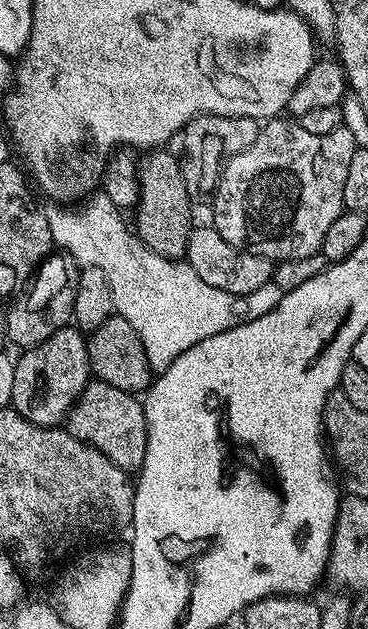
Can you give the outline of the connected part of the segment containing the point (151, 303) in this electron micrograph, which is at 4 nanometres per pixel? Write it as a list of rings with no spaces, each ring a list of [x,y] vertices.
[[[100,197],[93,205],[85,207],[82,211],[68,211],[68,206],[57,205],[61,207],[48,208],[45,211],[47,217],[47,225],[51,225],[51,237],[54,244],[64,254],[69,255],[81,267],[94,267],[95,269],[103,269],[103,273],[107,273],[107,281],[111,281],[111,297],[113,298],[113,309],[116,314],[122,315],[127,321],[127,325],[131,325],[131,329],[135,329],[135,333],[139,333],[139,341],[143,341],[143,349],[147,353],[147,361],[149,367],[154,373],[160,373],[167,370],[171,365],[171,361],[175,361],[175,357],[179,357],[179,353],[187,353],[187,349],[191,349],[191,345],[199,345],[199,341],[207,341],[207,337],[215,337],[215,333],[223,333],[227,329],[231,329],[235,325],[239,325],[247,319],[258,319],[263,317],[263,313],[271,313],[271,309],[275,309],[275,305],[279,305],[283,292],[279,289],[279,285],[275,285],[272,281],[267,285],[259,285],[259,289],[255,289],[255,293],[247,293],[246,295],[236,295],[235,293],[227,293],[223,289],[215,289],[215,285],[207,285],[207,281],[203,281],[203,277],[199,277],[199,273],[195,273],[195,269],[191,269],[191,265],[187,261],[178,261],[176,258],[169,258],[155,253],[151,248],[147,247],[141,239],[131,230],[130,224],[121,220],[122,212],[108,197]]]

